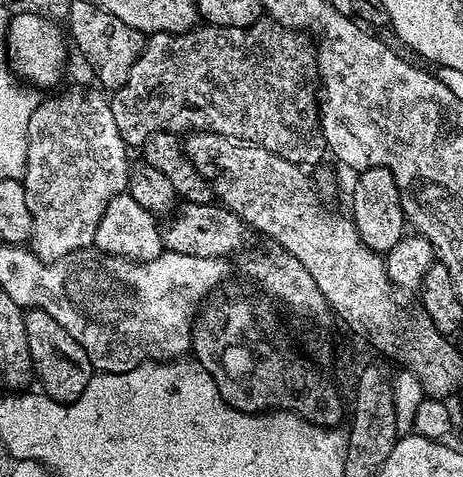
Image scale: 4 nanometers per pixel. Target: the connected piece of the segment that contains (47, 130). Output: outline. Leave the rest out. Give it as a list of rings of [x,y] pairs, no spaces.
[[[93,89],[66,90],[51,98],[43,97],[28,120],[28,160],[20,181],[24,200],[28,200],[28,212],[32,212],[28,246],[43,262],[54,262],[77,250],[91,249],[108,204],[127,189],[130,180],[132,166],[126,163],[128,147],[120,136],[120,128],[116,128],[110,98],[101,89]]]

